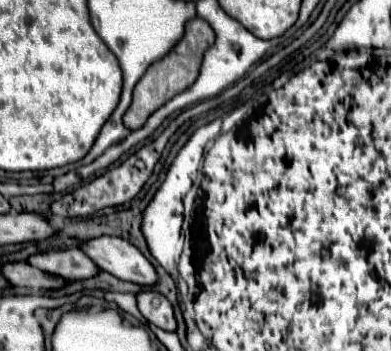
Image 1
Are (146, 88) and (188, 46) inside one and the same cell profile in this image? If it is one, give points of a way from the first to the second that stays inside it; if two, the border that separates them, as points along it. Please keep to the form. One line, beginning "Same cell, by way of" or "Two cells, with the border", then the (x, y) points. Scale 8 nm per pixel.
Same cell, by way of (171, 67)

